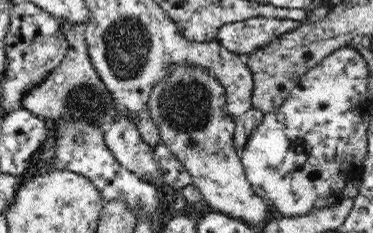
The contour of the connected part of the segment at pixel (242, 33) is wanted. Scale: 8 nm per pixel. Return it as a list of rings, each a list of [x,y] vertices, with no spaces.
[[[254,17],[222,25],[217,42],[238,56],[250,54],[258,46],[270,44],[272,38],[290,32],[298,26],[298,21]]]

